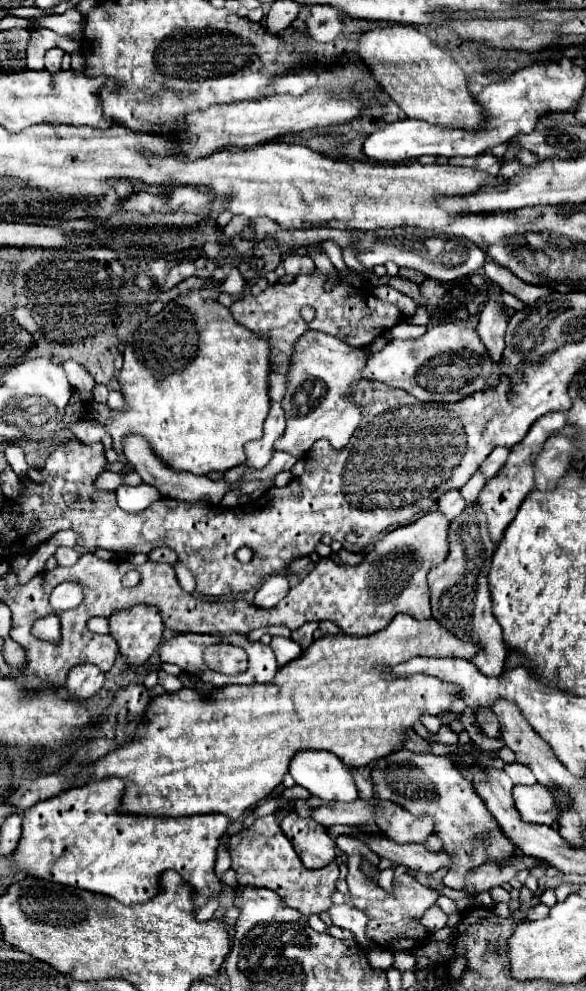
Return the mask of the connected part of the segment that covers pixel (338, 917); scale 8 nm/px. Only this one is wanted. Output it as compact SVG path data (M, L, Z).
M332 904L328 914L332 918L332 924L350 930L360 946L374 946L374 942L366 938L366 922L368 922L368 918L366 918L364 912L356 910L354 906L348 906L348 904L338 904L338 906Z

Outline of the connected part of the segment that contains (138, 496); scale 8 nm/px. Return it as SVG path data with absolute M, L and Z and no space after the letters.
M122 484L118 486L116 496L118 496L118 506L126 512L142 512L146 510L146 506L162 498L162 494L150 484L140 484L140 486Z

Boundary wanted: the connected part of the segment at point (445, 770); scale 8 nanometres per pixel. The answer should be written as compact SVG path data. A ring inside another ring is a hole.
M398 750L388 758L380 758L370 774L380 800L396 802L414 816L432 816L434 836L442 840L442 850L454 858L454 866L443 878L446 886L466 892L463 881L470 868L486 862L500 864L514 858L514 850L518 850L518 846L498 830L498 822L494 822L494 816L486 810L486 804L476 794L472 780L464 778L464 774L454 766L452 758ZM480 836L488 836L490 846L478 844Z

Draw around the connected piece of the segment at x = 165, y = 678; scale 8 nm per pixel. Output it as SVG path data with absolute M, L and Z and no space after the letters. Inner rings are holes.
M160 670L160 674L158 674L158 684L162 684L162 686L164 686L164 690L166 690L166 692L170 692L170 694L174 694L174 692L182 690L182 682L180 682L176 676L166 674L164 670Z

